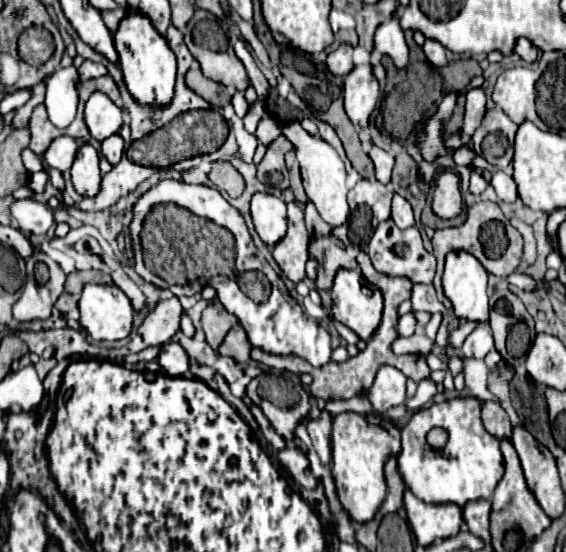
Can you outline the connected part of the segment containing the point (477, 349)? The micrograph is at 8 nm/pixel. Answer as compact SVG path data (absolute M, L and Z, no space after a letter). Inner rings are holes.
M484 325L476 327L466 337L466 341L462 345L464 357L474 357L474 359L484 359L490 349L494 349L494 339L492 339L492 331L488 327L484 327Z

